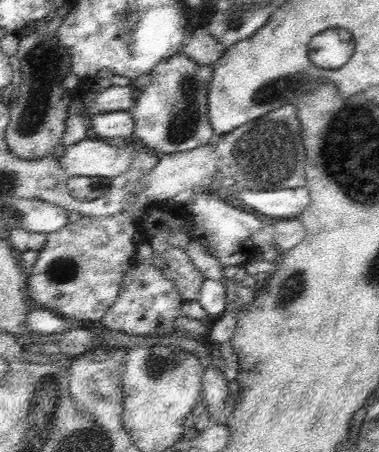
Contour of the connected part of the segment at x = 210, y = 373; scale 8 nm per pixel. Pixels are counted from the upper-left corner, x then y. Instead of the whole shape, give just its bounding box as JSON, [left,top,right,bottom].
[201,365,231,424]

